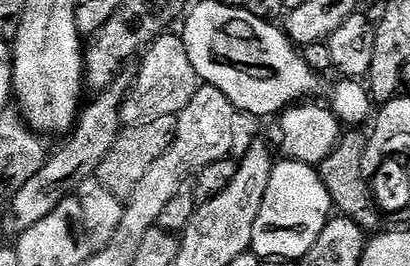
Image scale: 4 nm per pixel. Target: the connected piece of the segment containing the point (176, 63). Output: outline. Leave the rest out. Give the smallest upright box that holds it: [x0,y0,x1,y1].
[123,33,201,124]

